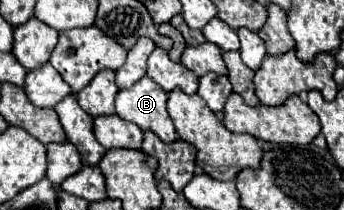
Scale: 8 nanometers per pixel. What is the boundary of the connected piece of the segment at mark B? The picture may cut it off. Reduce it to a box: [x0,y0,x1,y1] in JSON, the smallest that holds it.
[115,77,177,141]

